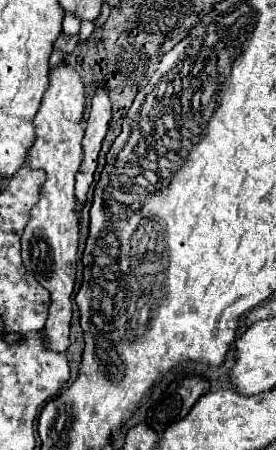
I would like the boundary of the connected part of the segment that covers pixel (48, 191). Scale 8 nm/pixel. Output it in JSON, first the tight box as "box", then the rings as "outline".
{"box":[22,63,86,353],"outline":[[[60,63],[50,73],[50,85],[42,97],[42,105],[34,117],[36,139],[28,149],[26,167],[38,167],[46,171],[46,183],[42,187],[40,201],[32,207],[30,223],[22,237],[22,263],[42,287],[50,291],[52,303],[48,309],[46,331],[52,347],[66,353],[70,347],[70,321],[72,321],[72,289],[76,279],[76,251],[80,241],[80,217],[76,213],[74,175],[82,165],[82,113],[86,103],[86,91],[80,75],[72,67]]]}

